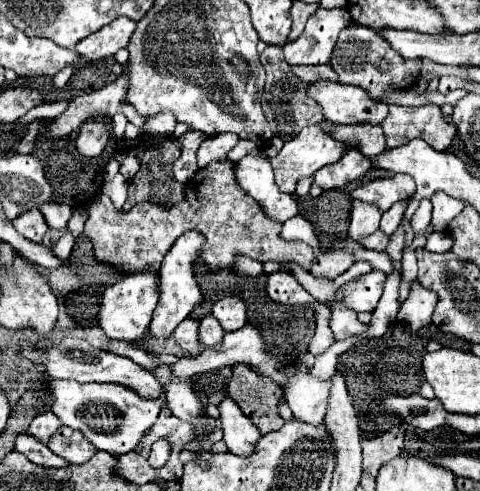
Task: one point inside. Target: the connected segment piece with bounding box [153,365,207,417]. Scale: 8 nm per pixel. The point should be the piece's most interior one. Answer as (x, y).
(181, 400)

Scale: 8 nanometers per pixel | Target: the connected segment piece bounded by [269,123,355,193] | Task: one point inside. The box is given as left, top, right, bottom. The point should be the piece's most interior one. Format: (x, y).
(313, 147)

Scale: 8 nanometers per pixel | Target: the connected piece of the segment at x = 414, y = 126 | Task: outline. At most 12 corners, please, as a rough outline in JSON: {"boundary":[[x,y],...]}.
{"boundary":[[391,105],[385,149],[423,139],[445,151],[455,125],[437,105]]}

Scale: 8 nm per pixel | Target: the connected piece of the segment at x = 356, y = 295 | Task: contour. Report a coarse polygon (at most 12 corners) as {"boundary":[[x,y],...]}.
{"boundary":[[381,271],[355,277],[337,301],[353,311],[373,311],[383,293]]}

